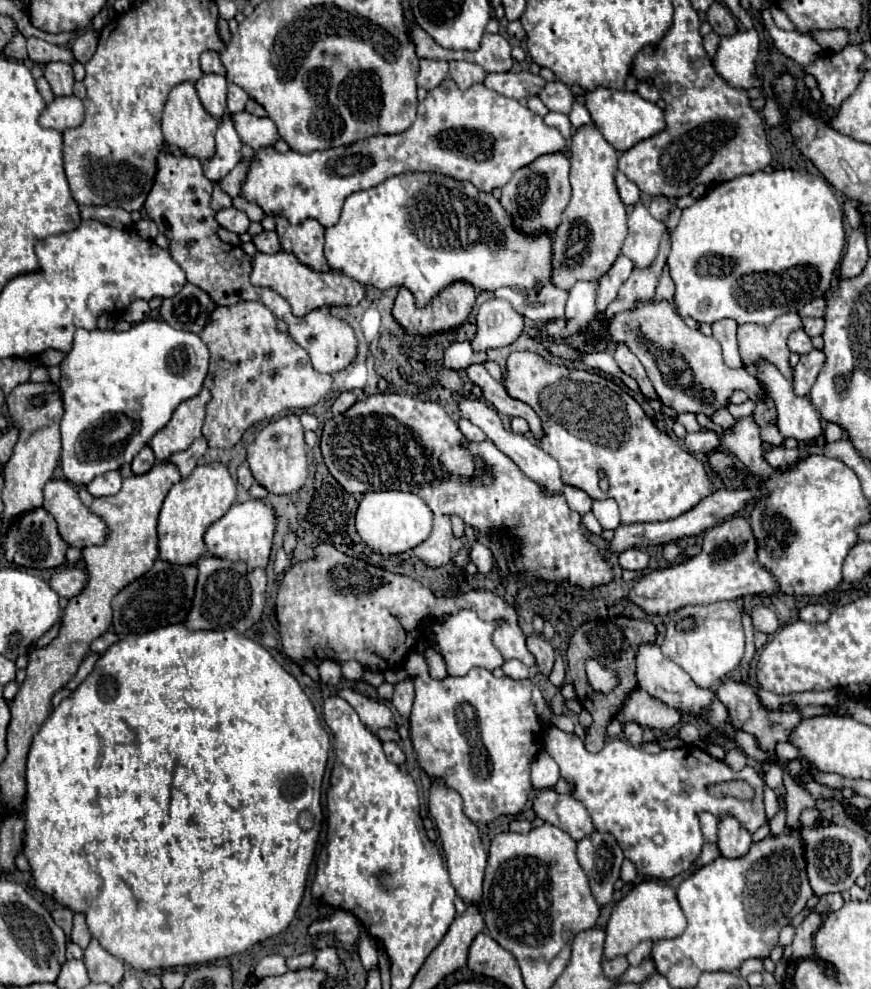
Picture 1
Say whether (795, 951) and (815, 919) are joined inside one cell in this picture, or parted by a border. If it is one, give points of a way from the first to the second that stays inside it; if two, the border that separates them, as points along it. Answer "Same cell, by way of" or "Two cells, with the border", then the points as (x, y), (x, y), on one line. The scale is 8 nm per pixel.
Same cell, by way of (801, 934)

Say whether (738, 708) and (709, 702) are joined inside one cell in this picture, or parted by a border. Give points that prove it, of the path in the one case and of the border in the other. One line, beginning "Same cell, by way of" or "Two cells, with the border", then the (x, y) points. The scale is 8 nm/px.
Two cells, with the border (714, 689), (717, 700), (720, 700), (728, 710), (728, 723), (736, 730), (752, 734), (756, 737), (756, 745), (772, 755)

